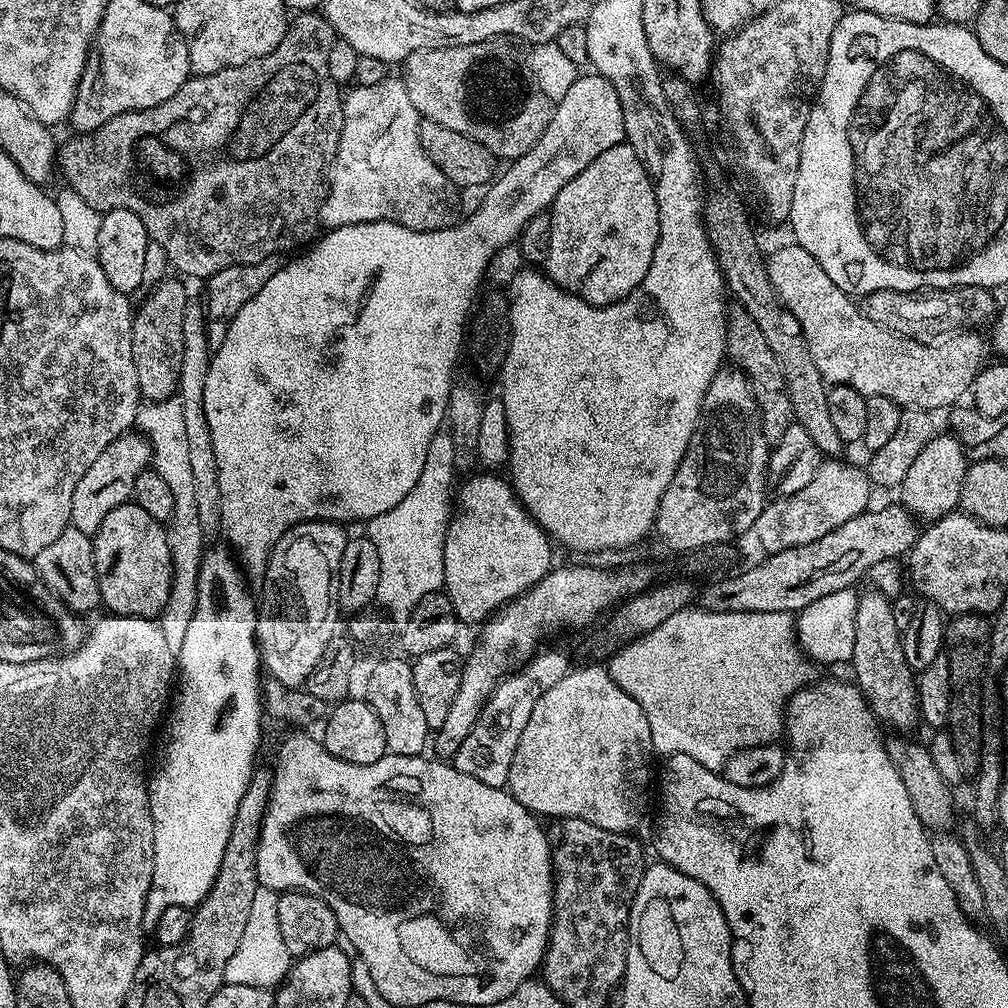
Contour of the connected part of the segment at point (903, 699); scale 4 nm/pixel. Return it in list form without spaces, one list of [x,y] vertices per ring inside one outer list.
[[[869,590],[865,596],[861,595],[856,602],[856,617],[854,618],[854,654],[850,661],[850,667],[856,677],[854,683],[860,693],[868,699],[868,705],[881,725],[889,724],[892,730],[900,734],[911,733],[915,724],[921,723],[920,703],[916,697],[916,680],[914,673],[909,668],[906,658],[902,654],[901,632],[894,622],[894,610],[892,600],[875,590]]]

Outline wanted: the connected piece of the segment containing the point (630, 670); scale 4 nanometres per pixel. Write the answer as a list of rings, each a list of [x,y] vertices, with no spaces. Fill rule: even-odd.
[[[689,606],[674,614],[674,618],[666,618],[666,622],[658,626],[658,630],[650,630],[645,636],[627,641],[613,652],[616,653],[613,654],[612,661],[607,661],[606,664],[608,673],[614,678],[614,682],[618,682],[618,686],[622,686],[622,690],[626,690],[626,694],[634,698],[634,702],[638,702],[638,706],[642,706],[642,714],[646,714],[646,722],[650,722],[653,753],[660,755],[661,752],[661,757],[664,758],[682,754],[691,763],[693,760],[704,768],[716,768],[716,770],[723,769],[724,763],[740,750],[777,743],[784,732],[788,699],[806,684],[806,680],[796,676],[796,667],[800,664],[802,649],[796,638],[796,616],[791,612],[708,612],[699,606]]]

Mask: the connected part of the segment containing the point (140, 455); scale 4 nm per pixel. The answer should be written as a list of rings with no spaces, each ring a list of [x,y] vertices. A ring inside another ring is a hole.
[[[125,434],[110,442],[102,454],[82,474],[82,482],[74,486],[74,498],[70,502],[70,524],[71,527],[82,530],[90,537],[96,535],[98,526],[102,526],[102,518],[110,514],[118,506],[129,503],[133,499],[136,483],[142,473],[149,471],[152,462],[152,445],[148,443],[143,435]]]

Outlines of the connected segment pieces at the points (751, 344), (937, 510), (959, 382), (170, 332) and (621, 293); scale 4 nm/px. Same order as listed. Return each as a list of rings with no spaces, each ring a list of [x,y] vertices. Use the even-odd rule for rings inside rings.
[[[729,307],[726,319],[728,322],[726,348],[731,359],[732,356],[736,359],[735,367],[740,370],[758,368],[758,382],[754,382],[752,386],[753,395],[759,405],[764,437],[768,440],[769,445],[775,446],[778,442],[782,442],[782,434],[786,434],[789,425],[794,422],[786,378],[782,378],[782,366],[778,366],[778,358],[774,358],[774,350],[770,350],[762,330],[758,330],[758,322],[754,322],[754,318],[750,318],[750,314],[746,314],[744,308]]]
[[[937,434],[933,440],[922,446],[918,458],[910,466],[906,478],[902,478],[898,489],[899,499],[913,516],[924,522],[941,520],[946,514],[960,508],[962,482],[969,466],[968,455],[959,440],[951,434]]]
[[[795,242],[776,248],[767,257],[770,282],[778,294],[780,301],[798,318],[798,326],[802,326],[802,334],[806,334],[806,342],[810,346],[810,354],[814,358],[814,366],[822,374],[829,385],[851,384],[864,396],[885,396],[896,404],[910,408],[951,409],[959,405],[960,400],[969,395],[972,383],[982,367],[980,360],[980,335],[976,330],[961,330],[939,342],[923,344],[910,340],[906,336],[897,336],[895,332],[887,332],[882,326],[870,322],[860,311],[857,301],[847,292],[838,290],[834,282],[830,282],[830,274],[818,266],[814,254],[802,250]]]
[[[165,278],[147,293],[148,301],[135,309],[132,318],[132,349],[134,366],[138,370],[140,395],[145,401],[168,400],[177,395],[182,374],[182,322],[190,303],[185,281]]]
[[[625,142],[606,150],[606,154],[598,154],[578,178],[566,182],[558,198],[554,198],[550,209],[550,254],[543,267],[548,279],[559,288],[565,288],[596,308],[604,308],[629,296],[642,278],[646,278],[654,258],[654,246],[658,246],[659,233],[656,187],[648,177],[644,161]]]

